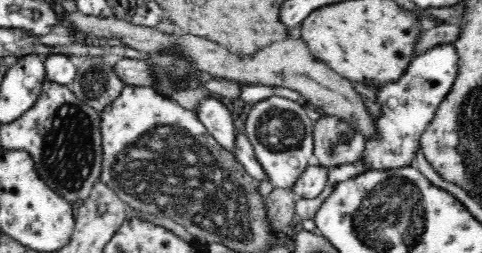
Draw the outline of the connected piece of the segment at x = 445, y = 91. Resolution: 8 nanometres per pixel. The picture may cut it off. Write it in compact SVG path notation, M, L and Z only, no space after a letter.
M438 45L414 56L396 80L374 86L380 116L372 119L374 132L365 136L364 150L356 160L361 170L385 171L412 166L421 147L421 136L435 119L437 108L452 92L459 73L459 60L455 45Z

